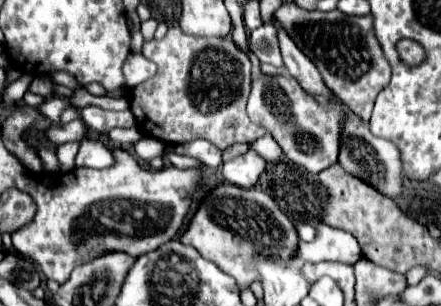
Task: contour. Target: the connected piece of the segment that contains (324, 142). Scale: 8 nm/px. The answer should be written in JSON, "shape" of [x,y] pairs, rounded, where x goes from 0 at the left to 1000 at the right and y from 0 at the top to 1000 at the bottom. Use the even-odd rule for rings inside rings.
{"shape":[[[592,245],[574,265],[560,337],[569,395],[601,415],[642,487],[646,513],[705,565],[723,565],[764,533],[778,382],[701,310],[660,245]]]}

